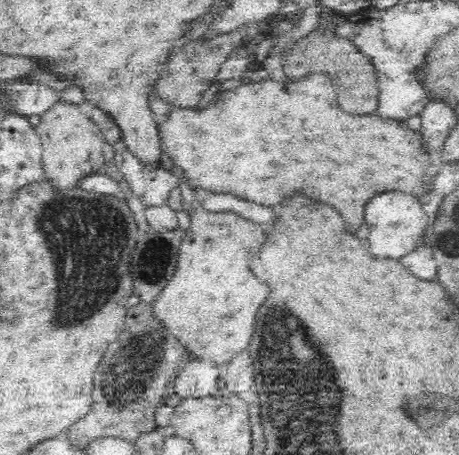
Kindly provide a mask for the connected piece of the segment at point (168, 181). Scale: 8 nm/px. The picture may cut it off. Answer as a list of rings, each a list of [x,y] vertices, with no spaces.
[[[123,140],[113,144],[111,167],[124,175],[124,186],[146,206],[160,206],[167,202],[170,190],[178,185],[178,178],[162,168],[160,160],[140,160]]]

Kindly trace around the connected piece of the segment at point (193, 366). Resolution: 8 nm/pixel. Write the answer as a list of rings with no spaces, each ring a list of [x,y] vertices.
[[[192,360],[186,368],[175,373],[175,393],[183,399],[206,398],[216,395],[223,370],[211,360]]]

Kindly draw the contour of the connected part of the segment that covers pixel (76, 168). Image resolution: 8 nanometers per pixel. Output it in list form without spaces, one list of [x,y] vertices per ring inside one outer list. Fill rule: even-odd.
[[[58,101],[44,114],[35,126],[43,144],[42,165],[44,180],[59,193],[81,188],[82,180],[107,171],[110,166],[104,161],[102,148],[105,145],[100,127],[76,104]]]

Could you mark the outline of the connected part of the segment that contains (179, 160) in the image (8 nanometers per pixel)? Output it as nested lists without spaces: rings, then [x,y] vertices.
[[[316,72],[316,73],[314,73],[314,74],[310,74],[310,75],[309,75],[309,76],[306,76],[306,78],[304,78],[304,80],[298,80],[298,82],[288,82],[288,84],[280,84],[280,82],[272,82],[272,79],[271,79],[271,78],[269,78],[269,79],[267,79],[267,80],[266,80],[266,82],[255,82],[255,83],[244,83],[244,84],[242,84],[242,85],[240,85],[240,86],[239,86],[239,87],[236,87],[236,88],[235,88],[235,89],[230,89],[230,90],[229,90],[229,91],[226,91],[226,92],[225,92],[225,93],[224,93],[224,94],[222,94],[222,100],[220,100],[220,102],[216,102],[216,104],[210,104],[210,106],[207,106],[207,107],[206,107],[206,110],[202,110],[202,112],[200,112],[200,111],[197,111],[197,110],[195,110],[195,109],[192,109],[192,108],[177,108],[177,107],[174,107],[174,111],[172,111],[172,112],[171,112],[171,113],[169,113],[169,114],[168,114],[168,116],[167,116],[167,121],[165,121],[165,122],[163,122],[163,123],[162,123],[162,124],[160,124],[160,125],[159,125],[159,129],[160,129],[160,134],[161,134],[161,138],[162,138],[162,141],[163,141],[163,151],[164,151],[164,152],[166,152],[166,154],[168,154],[168,156],[170,156],[170,157],[171,157],[171,158],[172,158],[172,160],[173,160],[173,162],[174,162],[174,165],[175,165],[175,167],[179,167],[179,168],[181,168],[181,169],[182,169],[182,170],[183,170],[183,171],[184,171],[184,174],[185,174],[185,177],[186,177],[186,179],[188,179],[188,180],[189,180],[189,184],[193,184],[193,186],[196,186],[196,187],[198,187],[198,188],[200,188],[200,189],[201,189],[201,192],[202,192],[202,191],[205,191],[205,192],[208,192],[208,191],[210,191],[210,190],[219,190],[219,191],[220,191],[220,192],[230,192],[230,194],[236,194],[236,196],[240,196],[240,198],[246,198],[246,200],[254,200],[254,202],[258,202],[258,204],[272,204],[272,206],[274,206],[274,204],[278,204],[278,202],[279,202],[279,205],[280,205],[280,204],[282,204],[282,202],[286,202],[286,199],[288,199],[288,198],[290,198],[290,196],[291,196],[291,192],[292,192],[292,191],[298,191],[298,192],[302,192],[302,194],[306,194],[306,196],[312,196],[312,198],[314,198],[314,200],[324,200],[324,202],[330,202],[330,204],[332,204],[332,206],[336,206],[336,210],[338,210],[338,212],[340,212],[340,214],[342,214],[342,216],[344,216],[344,220],[346,220],[346,224],[350,224],[350,226],[352,226],[352,232],[356,232],[356,230],[358,230],[358,228],[360,228],[360,226],[362,226],[362,224],[364,224],[364,220],[366,220],[366,218],[364,218],[364,210],[366,210],[366,206],[368,206],[368,202],[370,202],[370,198],[374,198],[374,196],[378,196],[378,194],[384,194],[384,192],[390,192],[390,190],[398,190],[398,192],[402,192],[402,194],[410,194],[410,196],[416,196],[416,198],[417,198],[417,199],[418,199],[418,200],[419,200],[419,199],[421,199],[421,198],[422,198],[422,197],[425,197],[425,196],[426,196],[426,195],[429,195],[429,194],[430,194],[430,193],[431,193],[431,192],[432,192],[432,191],[433,191],[433,188],[434,188],[434,187],[435,187],[435,180],[434,180],[434,181],[433,181],[433,186],[432,186],[432,190],[431,190],[431,191],[430,191],[430,188],[426,188],[426,178],[428,178],[428,169],[429,169],[429,168],[430,168],[430,166],[432,166],[432,164],[430,164],[430,162],[432,162],[432,158],[430,158],[430,150],[428,150],[428,149],[427,149],[427,144],[425,144],[425,138],[424,138],[424,137],[423,137],[423,134],[422,134],[422,129],[418,129],[418,130],[412,130],[412,128],[410,128],[410,126],[408,126],[408,124],[407,124],[407,123],[406,123],[406,122],[405,122],[405,121],[404,121],[404,120],[400,120],[400,119],[399,119],[399,118],[390,118],[390,120],[384,120],[384,118],[382,118],[382,116],[378,116],[378,114],[370,114],[370,116],[354,116],[354,114],[348,114],[348,112],[344,112],[344,110],[342,110],[342,108],[340,108],[340,106],[338,106],[338,102],[336,102],[336,96],[334,96],[334,88],[332,88],[332,84],[333,84],[333,82],[332,82],[332,79],[331,79],[331,78],[330,78],[330,77],[329,77],[329,76],[328,76],[328,75],[326,75],[326,74],[325,74],[325,73],[322,73],[322,72]]]

